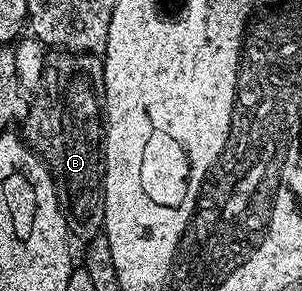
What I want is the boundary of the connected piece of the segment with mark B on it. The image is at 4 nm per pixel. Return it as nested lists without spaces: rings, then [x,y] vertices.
[[[64,52],[47,55],[44,75],[34,91],[34,97],[22,119],[23,141],[29,150],[48,168],[48,175],[56,186],[60,210],[68,225],[69,235],[81,244],[87,244],[101,237],[104,229],[104,131],[102,121],[102,90],[98,80],[104,77],[104,67],[95,57],[77,56]]]

